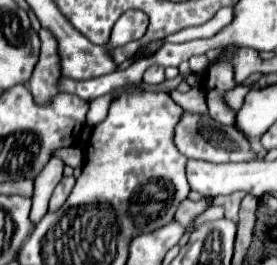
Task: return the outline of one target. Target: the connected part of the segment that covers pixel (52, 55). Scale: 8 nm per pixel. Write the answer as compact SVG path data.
M41 28L39 36L41 41L40 60L36 64L36 72L32 74L28 88L30 88L36 104L50 104L52 98L60 94L60 90L58 90L58 82L62 78L60 54L58 54L58 42L52 32Z

